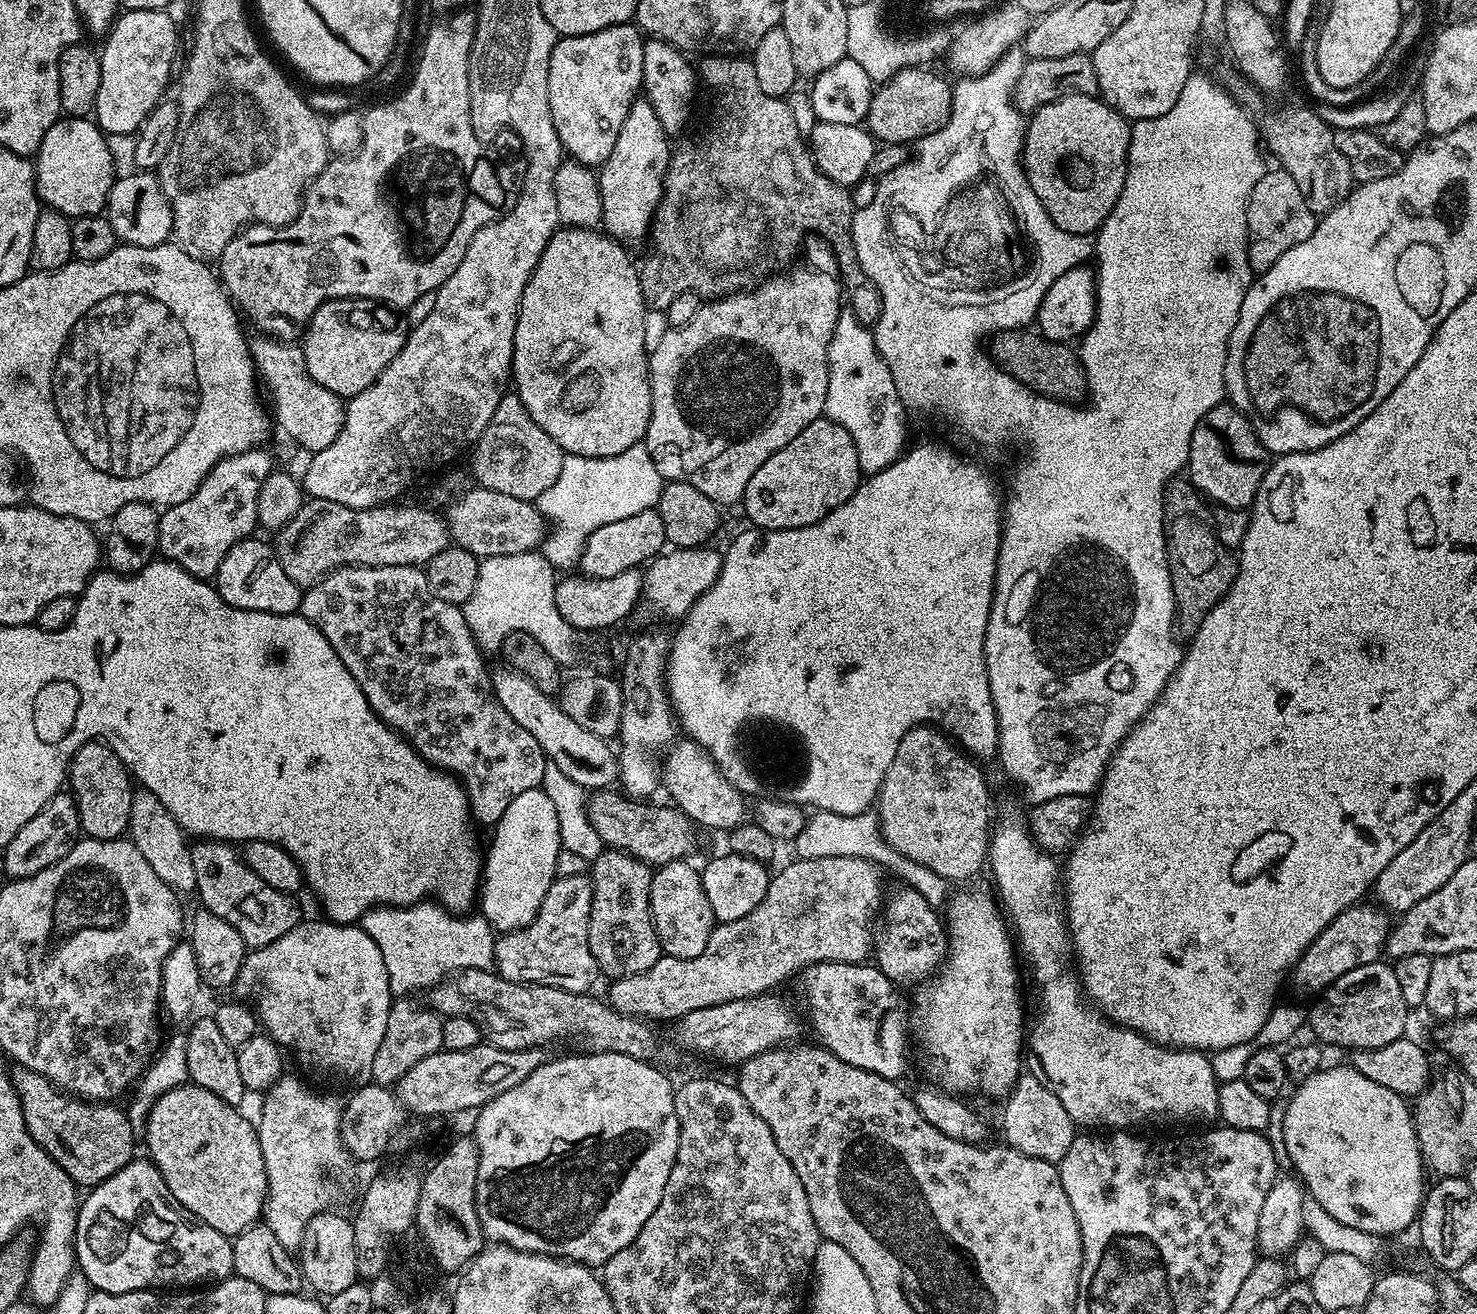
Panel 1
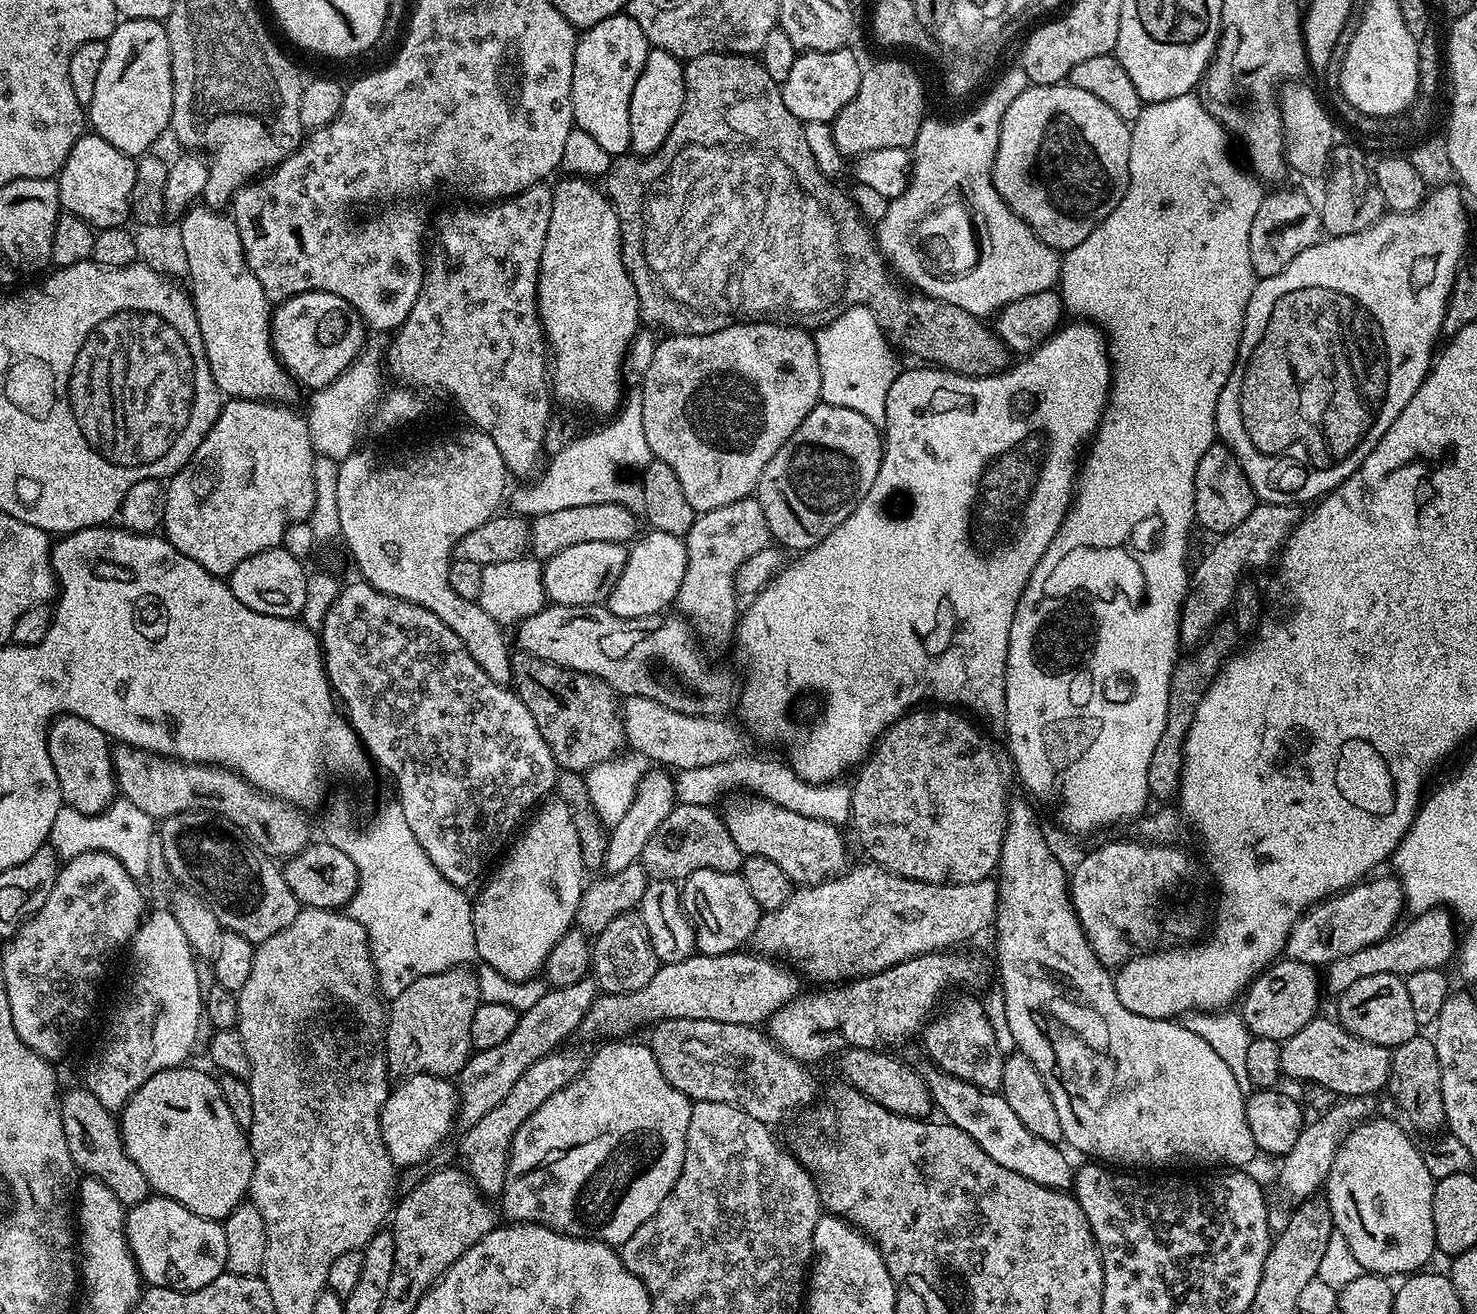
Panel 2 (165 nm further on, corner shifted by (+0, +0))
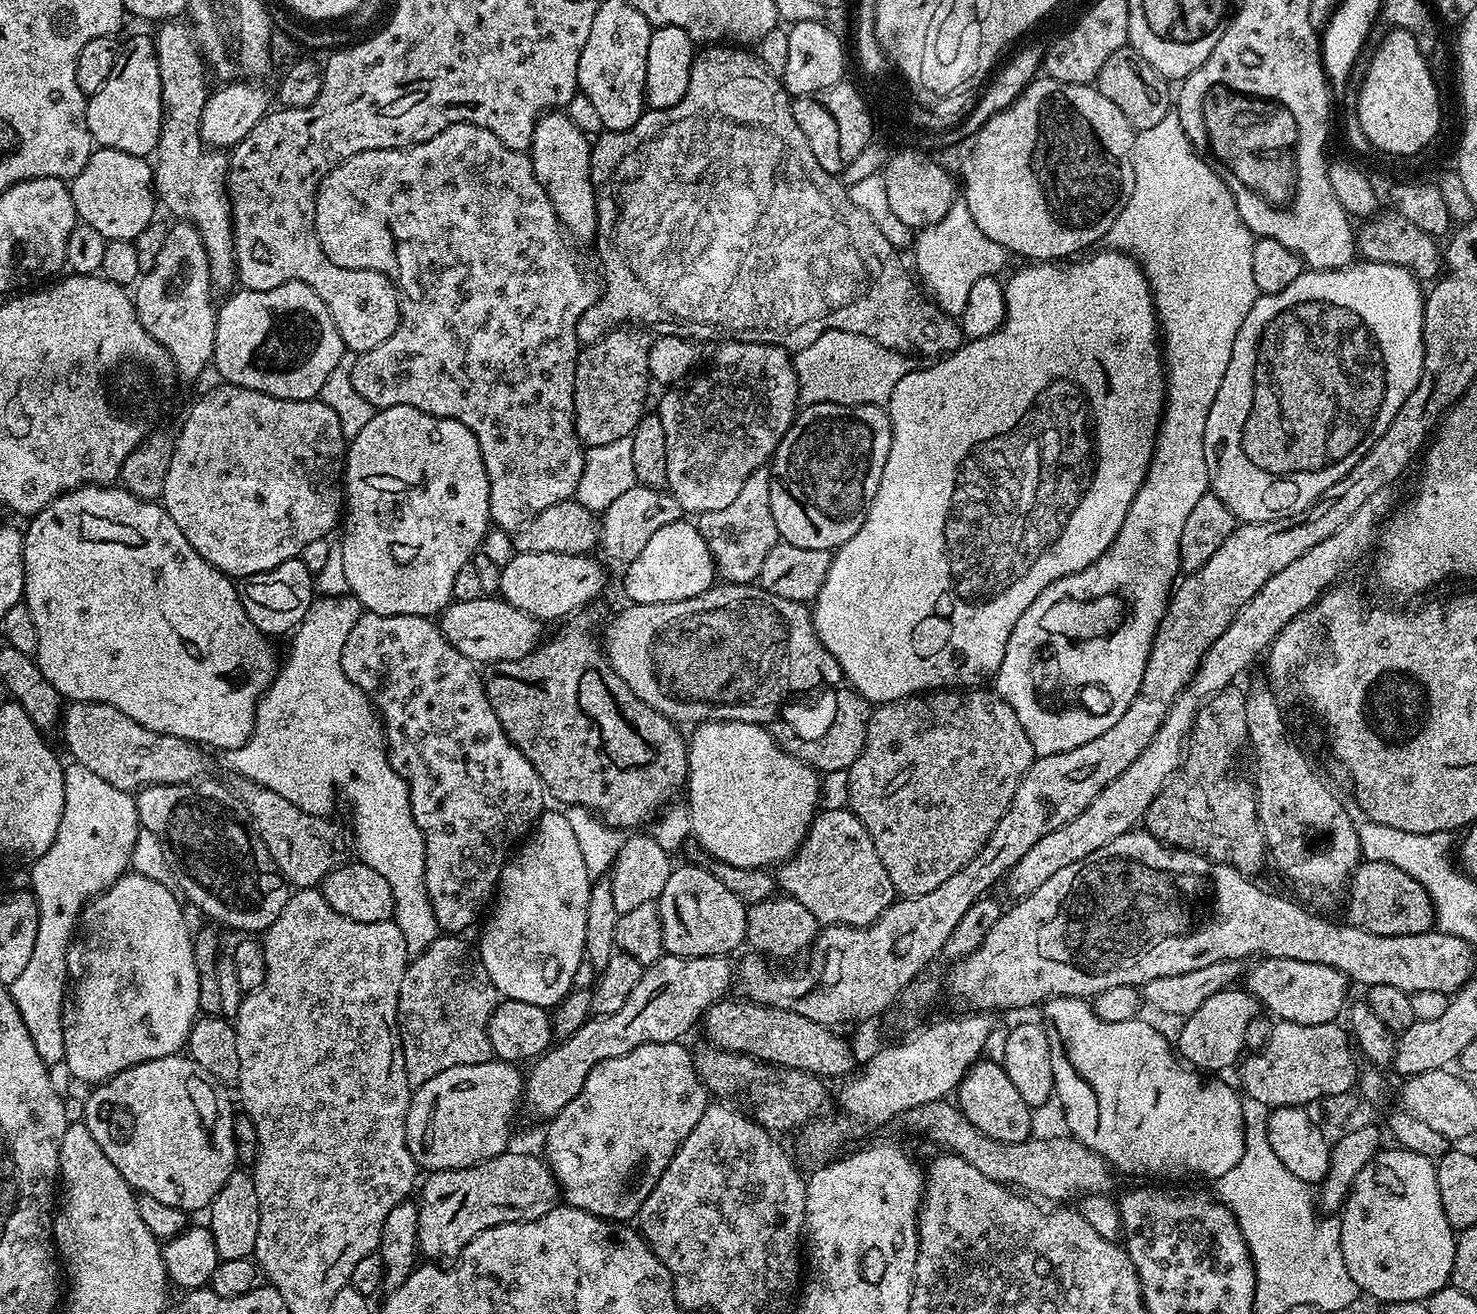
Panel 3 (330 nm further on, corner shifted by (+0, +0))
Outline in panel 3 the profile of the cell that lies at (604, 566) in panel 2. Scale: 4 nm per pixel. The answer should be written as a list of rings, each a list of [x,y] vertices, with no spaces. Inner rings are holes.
[[[516,552],[512,554],[512,557],[508,561],[502,564],[500,569],[500,586],[499,586],[499,595],[506,602],[510,602],[510,606],[518,606],[518,610],[526,610],[526,614],[531,616],[536,616],[542,622],[549,622],[548,620],[560,620],[563,621],[565,618],[563,616],[568,616],[571,612],[576,612],[579,610],[583,604],[588,604],[600,591],[604,588],[604,568],[595,560],[595,555],[585,554],[583,556],[575,556],[574,554],[554,554],[553,552],[543,552],[542,554],[534,554],[533,552]]]

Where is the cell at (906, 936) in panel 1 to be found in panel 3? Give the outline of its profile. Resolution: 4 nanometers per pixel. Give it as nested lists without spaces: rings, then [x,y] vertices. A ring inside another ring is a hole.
[[[992,1058],[977,1060],[962,1078],[958,1089],[959,1096],[960,1111],[971,1124],[982,1130],[982,1134],[1007,1144],[1020,1144],[1033,1135],[1033,1109],[1026,1102],[1022,1102],[1022,1094],[1018,1094],[1014,1082],[1010,1082],[1010,1074],[1006,1074],[1003,1063]]]

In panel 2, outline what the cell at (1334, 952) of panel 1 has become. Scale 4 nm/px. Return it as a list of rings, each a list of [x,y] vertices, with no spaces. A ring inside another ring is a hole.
[[[1277,959],[1268,965],[1243,993],[1242,1017],[1253,1037],[1261,1036],[1281,1042],[1289,1040],[1312,1020],[1317,1019],[1320,1008],[1322,976],[1315,967],[1306,962]]]

